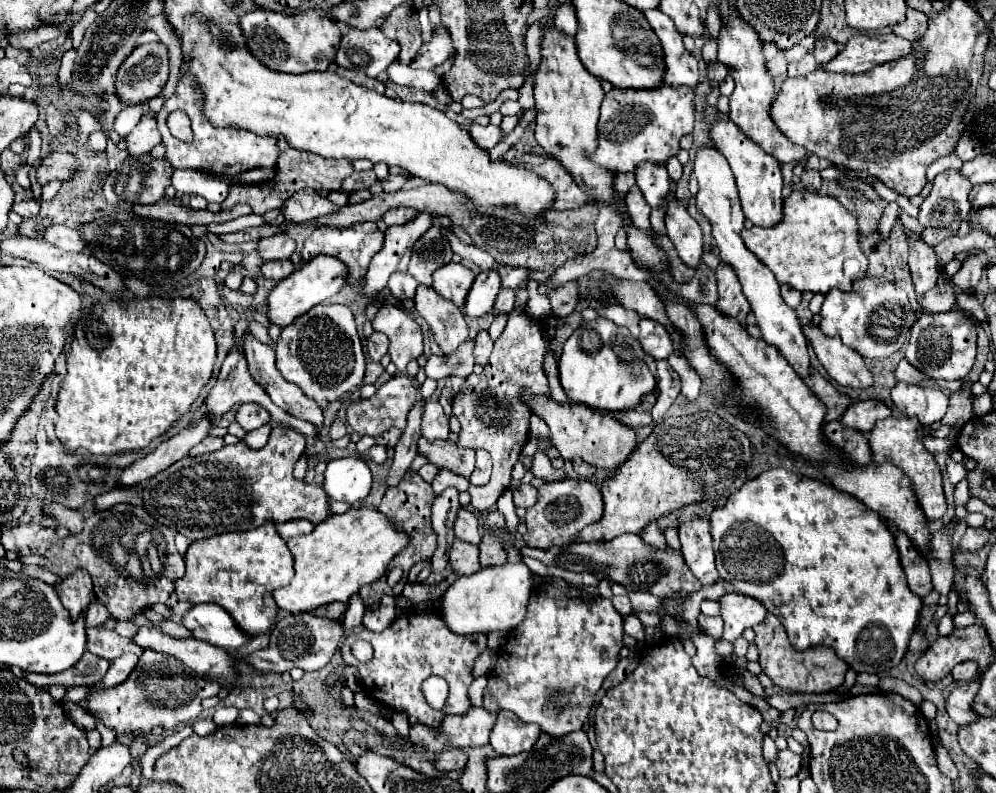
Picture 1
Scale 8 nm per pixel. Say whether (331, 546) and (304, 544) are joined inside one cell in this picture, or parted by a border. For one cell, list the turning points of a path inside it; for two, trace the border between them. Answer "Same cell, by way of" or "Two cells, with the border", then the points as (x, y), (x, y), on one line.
Same cell, by way of (317, 546)

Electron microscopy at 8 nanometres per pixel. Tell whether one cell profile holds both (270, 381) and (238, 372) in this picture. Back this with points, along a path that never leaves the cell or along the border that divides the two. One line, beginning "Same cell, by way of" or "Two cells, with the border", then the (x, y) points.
Two cells, with the border (241, 346), (245, 352), (251, 377), (263, 387), (267, 395), (273, 400), (273, 403), (278, 405), (283, 411), (293, 415), (293, 417), (308, 421)

